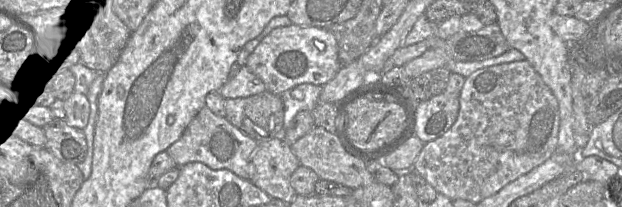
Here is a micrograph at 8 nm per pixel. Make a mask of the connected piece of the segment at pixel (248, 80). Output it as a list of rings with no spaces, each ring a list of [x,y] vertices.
[[[232,65],[228,81],[218,90],[224,98],[242,98],[266,91],[264,82],[246,65]]]

